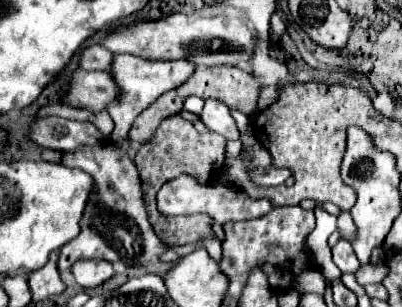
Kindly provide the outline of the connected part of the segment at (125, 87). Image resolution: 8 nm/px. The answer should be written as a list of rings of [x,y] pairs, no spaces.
[[[127,54],[113,56],[111,76],[119,90],[119,98],[107,106],[107,112],[115,124],[115,142],[117,144],[123,142],[133,120],[139,116],[139,112],[143,112],[151,102],[155,102],[163,92],[169,92],[169,90],[177,88],[179,84],[183,84],[193,74],[193,70],[195,70],[195,66],[187,60],[157,62],[157,60],[143,60],[139,56],[127,56]]]

